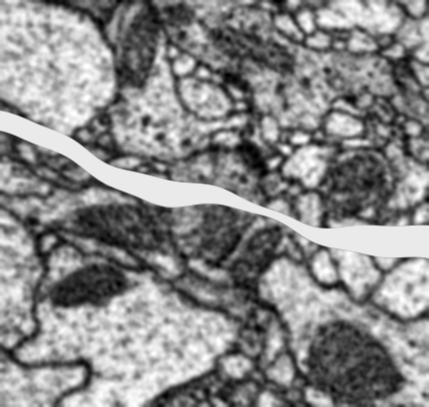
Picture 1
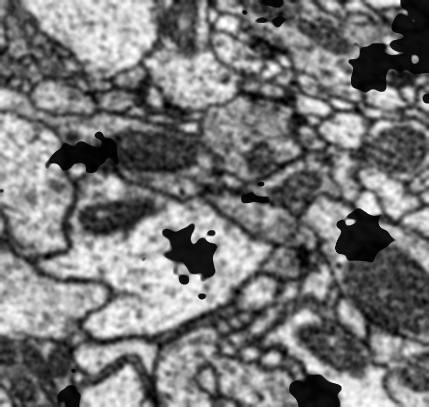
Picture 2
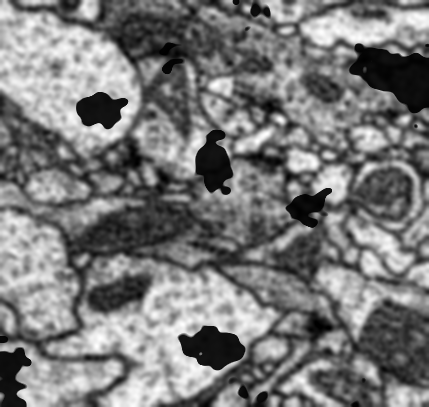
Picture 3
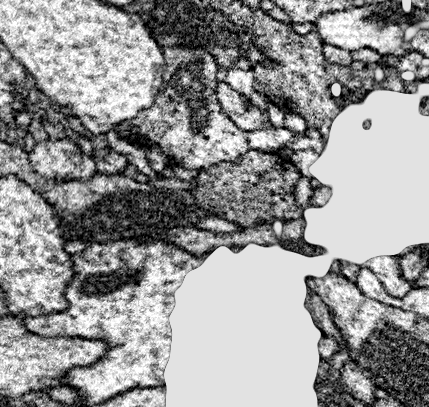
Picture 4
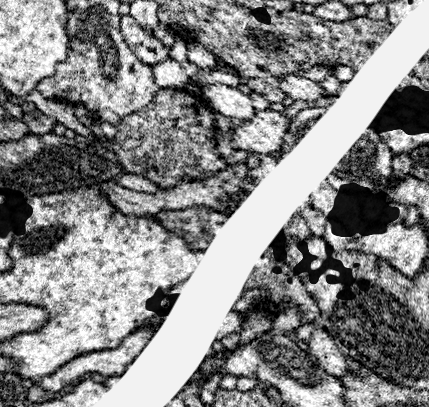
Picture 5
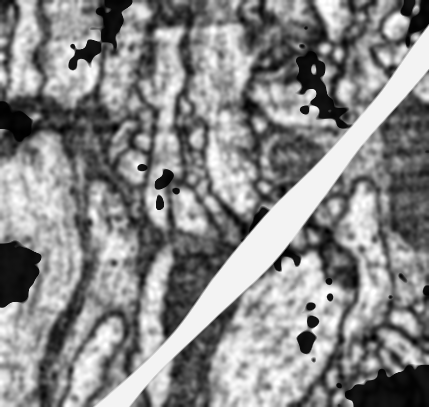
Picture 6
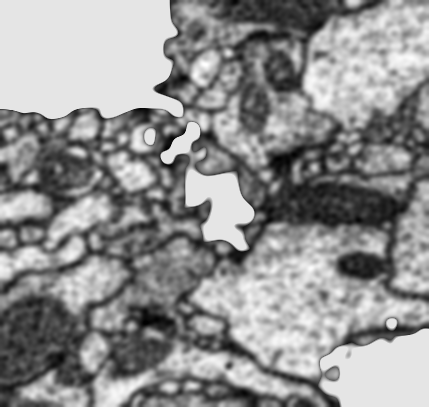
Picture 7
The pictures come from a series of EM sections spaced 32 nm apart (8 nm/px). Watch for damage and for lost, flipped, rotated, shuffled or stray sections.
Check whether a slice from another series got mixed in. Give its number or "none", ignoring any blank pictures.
6

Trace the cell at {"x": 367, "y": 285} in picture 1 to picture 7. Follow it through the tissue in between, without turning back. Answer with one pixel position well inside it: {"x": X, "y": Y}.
{"x": 94, "y": 209}

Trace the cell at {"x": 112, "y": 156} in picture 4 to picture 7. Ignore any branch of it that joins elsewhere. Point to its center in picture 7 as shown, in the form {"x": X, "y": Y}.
{"x": 335, "y": 165}

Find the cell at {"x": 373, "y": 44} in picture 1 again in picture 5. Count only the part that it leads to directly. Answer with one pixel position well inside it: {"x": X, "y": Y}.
{"x": 336, "y": 13}

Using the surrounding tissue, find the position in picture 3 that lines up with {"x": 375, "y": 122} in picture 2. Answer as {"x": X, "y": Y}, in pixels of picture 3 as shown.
{"x": 363, "y": 168}

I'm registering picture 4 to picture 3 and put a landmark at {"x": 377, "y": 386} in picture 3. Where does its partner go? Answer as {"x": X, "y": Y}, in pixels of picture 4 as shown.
{"x": 370, "y": 402}

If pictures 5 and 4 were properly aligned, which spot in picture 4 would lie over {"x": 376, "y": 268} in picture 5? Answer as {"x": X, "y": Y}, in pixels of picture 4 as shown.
{"x": 414, "y": 324}

